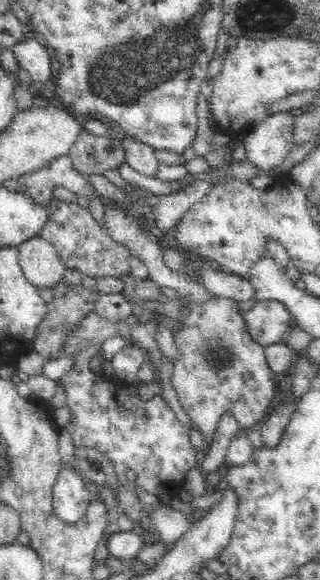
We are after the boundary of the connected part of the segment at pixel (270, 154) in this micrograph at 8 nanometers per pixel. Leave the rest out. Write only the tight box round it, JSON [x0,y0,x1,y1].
[244,111,297,171]

